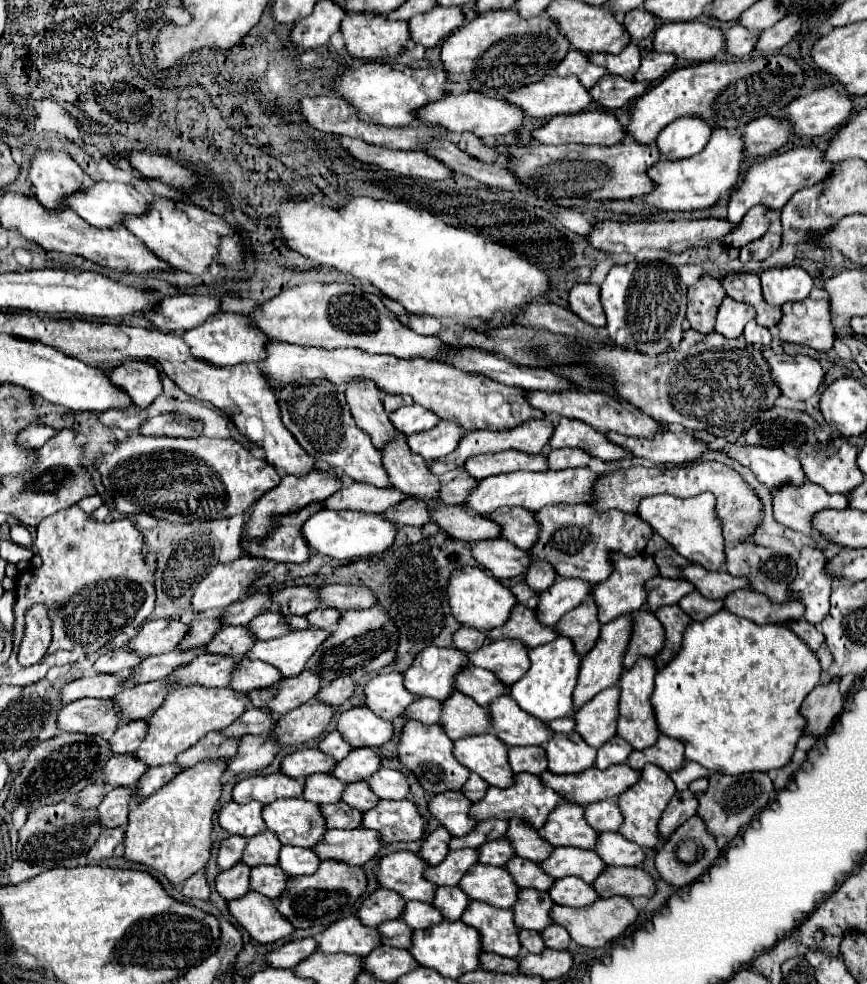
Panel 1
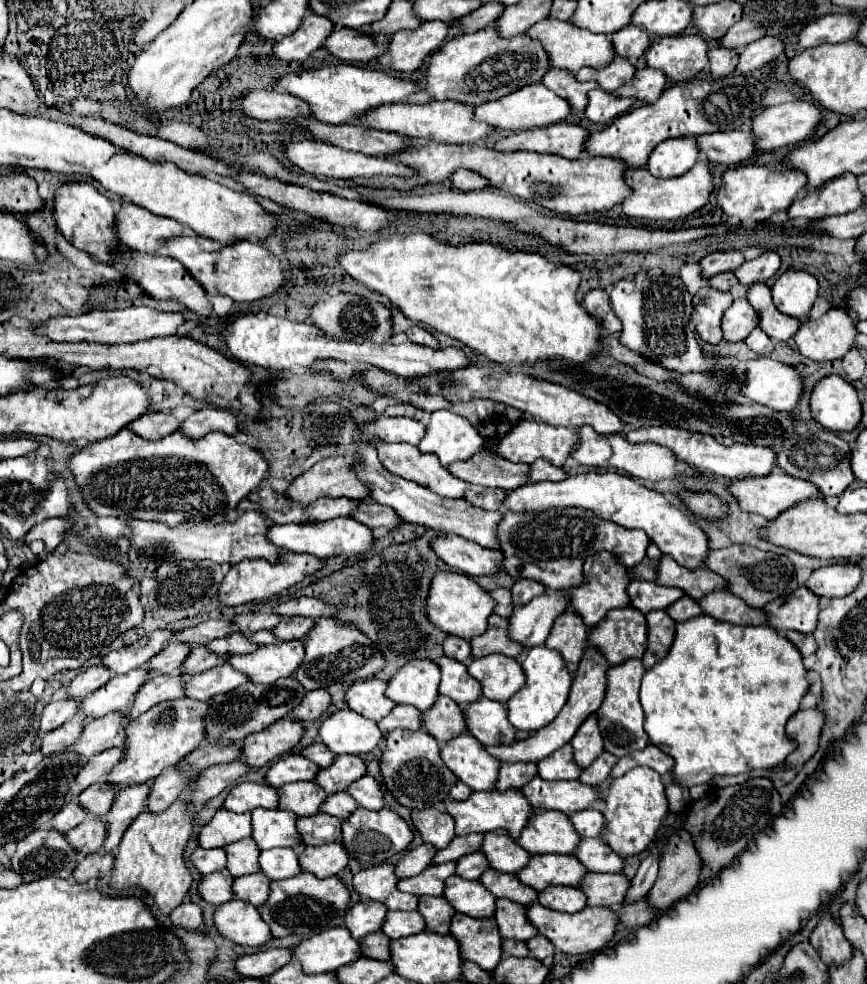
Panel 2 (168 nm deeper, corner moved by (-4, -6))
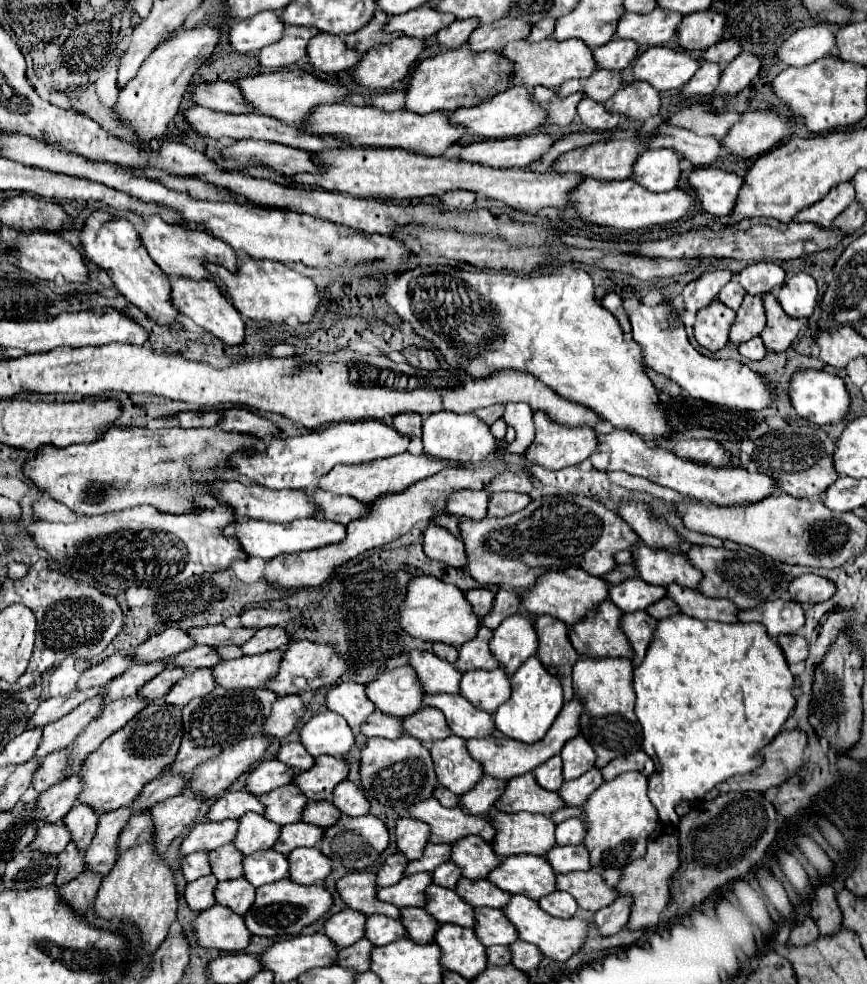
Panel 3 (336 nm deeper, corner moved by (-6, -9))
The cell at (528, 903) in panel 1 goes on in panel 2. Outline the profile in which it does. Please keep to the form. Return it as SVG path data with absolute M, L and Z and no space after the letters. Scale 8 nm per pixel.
M506 898L496 902L496 912L494 912L498 930L502 938L512 938L512 940L530 940L536 936L536 930L528 926L528 918L524 918L524 906L516 902L508 902Z

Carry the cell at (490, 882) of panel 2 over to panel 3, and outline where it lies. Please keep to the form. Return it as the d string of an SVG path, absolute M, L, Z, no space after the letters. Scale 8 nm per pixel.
M462 877L456 885L456 891L464 901L468 901L474 907L498 907L498 909L502 909L502 905L506 905L506 901L510 899L510 893L500 891L488 879L470 881L470 879Z

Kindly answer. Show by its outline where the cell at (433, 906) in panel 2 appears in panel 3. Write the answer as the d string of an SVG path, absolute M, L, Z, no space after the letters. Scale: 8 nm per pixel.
M424 907L402 909L402 921L408 929L408 937L412 937L416 943L432 943L434 933L440 927L440 923Z

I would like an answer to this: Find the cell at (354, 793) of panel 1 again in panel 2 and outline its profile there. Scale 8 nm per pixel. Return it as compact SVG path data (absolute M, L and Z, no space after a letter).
M344 792L328 796L322 804L324 806L320 806L320 812L330 814L330 816L336 816L340 820L344 820L354 808L358 808L356 802L352 802L352 798L348 798L348 794L344 794Z

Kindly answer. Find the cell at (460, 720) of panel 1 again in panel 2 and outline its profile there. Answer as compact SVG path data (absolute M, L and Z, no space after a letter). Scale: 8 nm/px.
M438 696L436 702L426 712L422 712L420 718L422 718L422 728L430 736L434 736L440 744L466 732L460 706L444 696Z

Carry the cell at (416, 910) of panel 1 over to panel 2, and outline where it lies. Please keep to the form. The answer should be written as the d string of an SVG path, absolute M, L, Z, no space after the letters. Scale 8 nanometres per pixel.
M388 912L382 922L382 932L390 938L404 938L418 932L424 932L424 918L414 912Z

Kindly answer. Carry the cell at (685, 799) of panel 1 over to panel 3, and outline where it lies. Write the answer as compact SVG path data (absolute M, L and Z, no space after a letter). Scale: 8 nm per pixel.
M620 895L612 905L600 909L594 915L594 921L600 927L600 933L614 935L620 929L624 929L628 925L628 919L630 919L630 907L632 907L632 897Z

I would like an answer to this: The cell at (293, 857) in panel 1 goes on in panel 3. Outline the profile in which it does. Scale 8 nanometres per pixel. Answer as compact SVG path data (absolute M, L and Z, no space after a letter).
M270 849L270 851L258 851L248 857L244 857L244 877L254 885L266 885L280 881L288 877L290 863L288 857Z

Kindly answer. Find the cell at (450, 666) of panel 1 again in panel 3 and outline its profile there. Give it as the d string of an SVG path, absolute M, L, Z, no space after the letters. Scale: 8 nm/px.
M410 665L382 673L366 685L368 699L382 711L394 717L408 717L422 707L424 689L414 677Z

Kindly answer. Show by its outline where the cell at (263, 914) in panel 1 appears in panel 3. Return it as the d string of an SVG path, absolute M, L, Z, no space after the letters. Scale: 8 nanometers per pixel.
M218 903L198 915L194 929L202 947L214 947L220 951L244 951L252 941L244 917Z

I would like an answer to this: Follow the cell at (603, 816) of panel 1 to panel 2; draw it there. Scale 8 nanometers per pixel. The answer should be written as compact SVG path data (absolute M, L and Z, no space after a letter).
M582 810L582 812L574 812L568 816L574 830L582 836L582 838L590 838L590 836L598 836L600 830L604 828L604 818L598 810Z

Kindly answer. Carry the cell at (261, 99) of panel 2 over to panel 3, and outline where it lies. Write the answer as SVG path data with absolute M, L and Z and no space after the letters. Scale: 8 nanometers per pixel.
M216 81L210 85L198 85L192 93L194 101L202 107L208 107L212 111L222 111L222 113L252 113L254 107L244 101L242 91L234 83L226 81Z

